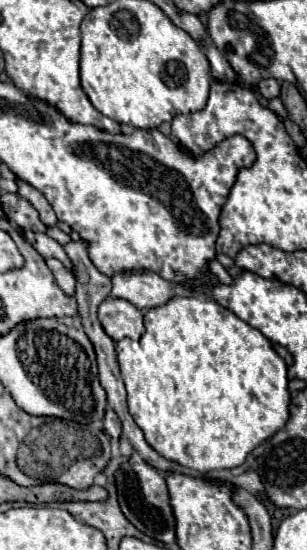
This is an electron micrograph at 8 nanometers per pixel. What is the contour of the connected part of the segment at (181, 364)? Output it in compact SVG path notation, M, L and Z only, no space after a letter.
M198 295L174 297L166 305L150 309L144 315L144 325L146 333L140 337L140 343L122 339L116 345L116 355L128 391L130 415L146 441L162 457L202 475L214 469L234 469L242 465L254 447L286 425L290 417L286 363L276 353L274 343L258 329L252 329L232 311L216 305L216 301Z

